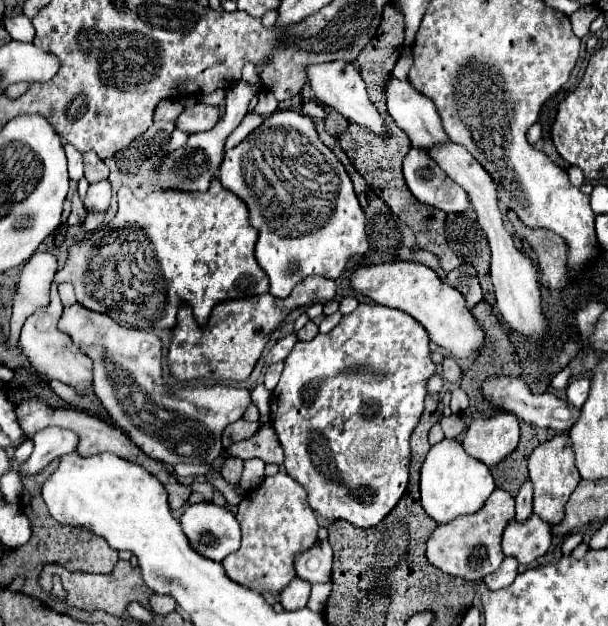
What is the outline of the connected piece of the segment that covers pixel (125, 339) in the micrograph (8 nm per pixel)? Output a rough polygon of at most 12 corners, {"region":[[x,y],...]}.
{"region":[[82,305],[58,327],[114,423],[168,465],[212,465],[248,389],[164,393],[160,339]]}

